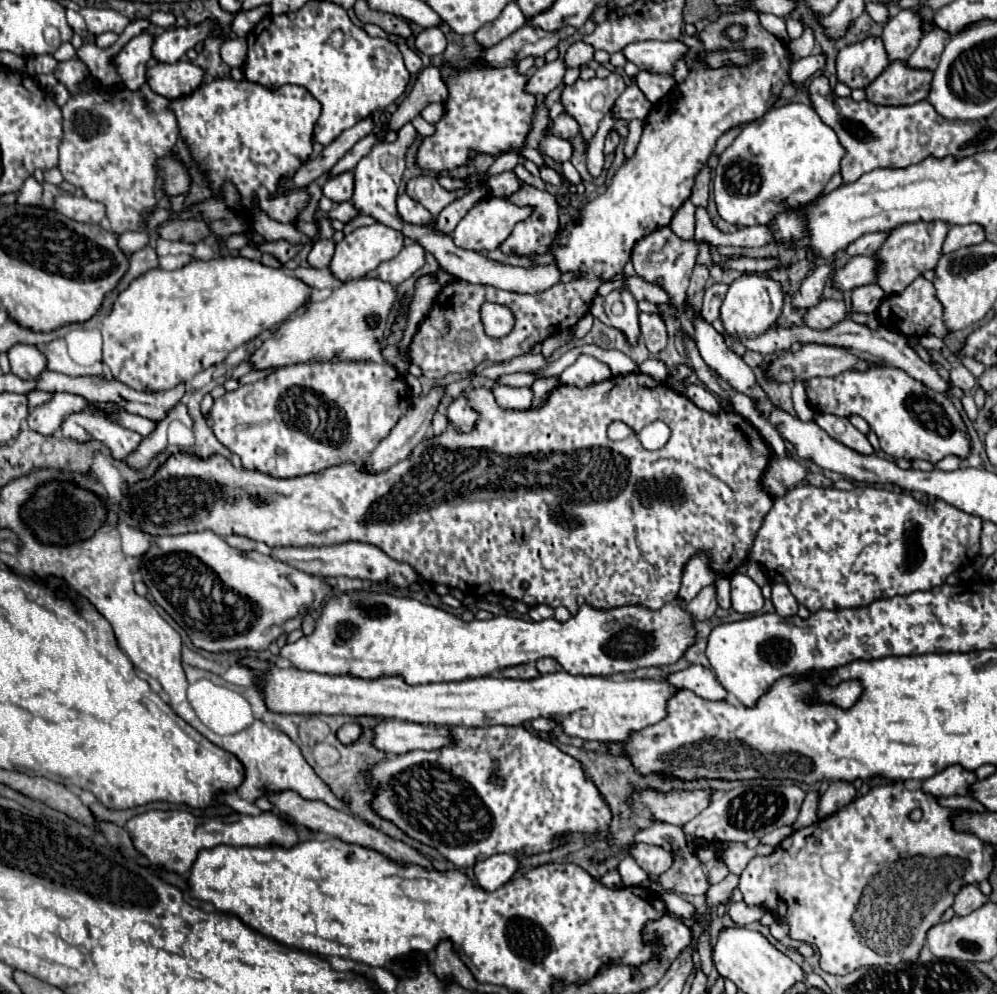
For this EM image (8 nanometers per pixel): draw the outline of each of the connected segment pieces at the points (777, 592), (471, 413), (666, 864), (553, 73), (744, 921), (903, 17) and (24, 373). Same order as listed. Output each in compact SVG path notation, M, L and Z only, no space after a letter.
M772 584L772 602L782 618L798 614L798 602L792 596L792 592L786 588L786 584Z
M458 396L448 406L448 420L458 432L472 432L476 428L480 414L468 404L466 396Z
M636 844L630 848L630 854L636 858L640 868L646 870L648 874L666 872L666 868L670 868L670 860L672 860L670 852L666 852L664 848L658 848L658 846L650 846L650 844Z
M564 60L548 62L546 66L538 68L538 72L536 72L532 78L528 78L526 92L530 92L530 94L548 94L548 92L552 92L554 88L562 86L564 74L566 74L566 64L564 64Z
M744 901L733 902L728 910L733 922L736 922L738 926L748 926L756 920L760 920L764 916L764 908L760 906L749 906Z
M900 10L892 16L882 34L890 60L908 60L924 36L922 32L920 10Z
M14 344L8 350L8 360L12 374L24 380L38 378L46 370L46 360L42 360L42 352L28 344Z

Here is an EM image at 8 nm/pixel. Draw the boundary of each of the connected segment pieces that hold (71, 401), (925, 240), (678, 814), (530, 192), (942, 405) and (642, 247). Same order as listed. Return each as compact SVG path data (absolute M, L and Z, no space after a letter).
M56 392L48 402L30 410L26 424L30 430L50 436L58 430L58 424L62 424L62 416L66 416L66 412L82 412L82 410L88 410L86 398L66 392Z
M904 224L894 228L880 250L874 254L878 258L878 268L876 268L876 284L890 296L902 292L906 284L910 284L914 278L922 276L926 270L936 268L942 242L948 232L948 224Z
M652 790L634 792L636 804L644 804L658 820L674 826L684 826L698 812L702 812L708 806L708 798L710 794L704 790L670 792L670 794L658 794Z
M524 184L520 192L508 196L506 200L514 202L514 204L530 204L534 208L532 216L526 218L522 224L516 224L512 234L500 244L500 250L504 254L512 254L512 256L534 256L534 254L546 254L548 246L554 242L554 236L558 232L558 204L556 198L550 192L544 190L536 190L534 186Z
M872 366L868 370L846 370L838 376L830 378L810 378L804 382L808 404L816 412L830 412L838 416L862 416L870 428L876 432L880 440L880 448L884 454L892 458L904 458L904 460L928 460L928 462L940 462L942 458L956 454L960 458L966 458L970 454L970 438L964 426L964 420L960 418L958 410L950 402L946 394L930 392L922 382L910 378L904 370L894 366Z
M666 226L666 228L658 228L658 232L652 232L650 236L642 238L638 244L634 244L632 264L640 278L644 278L646 282L652 282L652 284L660 284L666 292L670 292L670 296L674 296L672 306L678 306L678 304L686 302L686 288L688 288L692 268L696 264L696 254L698 254L698 242L694 238L682 240Z

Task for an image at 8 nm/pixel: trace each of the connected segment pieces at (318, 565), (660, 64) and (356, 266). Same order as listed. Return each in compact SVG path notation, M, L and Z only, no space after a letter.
M344 542L336 546L326 546L326 548L296 548L296 546L280 546L272 548L270 552L272 558L290 564L310 576L318 578L328 578L328 576L350 576L350 578L366 578L372 582L392 582L394 586L410 586L418 580L418 574L402 562L390 560L378 546L366 544L366 542Z
M646 40L646 42L628 44L622 52L640 70L646 70L646 72L652 72L652 74L674 76L674 66L676 66L678 60L686 58L688 46L682 44L682 42L676 42L676 40L672 40L672 42Z
M374 222L372 226L356 228L352 234L346 234L340 244L336 244L336 254L330 262L330 268L342 282L362 278L364 274L374 270L378 264L392 260L402 250L402 246L404 246L404 234L402 232Z

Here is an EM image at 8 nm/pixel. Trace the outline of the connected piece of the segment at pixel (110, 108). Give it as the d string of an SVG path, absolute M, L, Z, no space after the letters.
M72 58L68 62L58 62L54 76L70 92L68 102L62 106L64 136L58 146L60 150L58 170L62 172L64 180L80 188L88 200L96 200L106 206L110 230L114 234L122 234L128 230L144 230L142 228L144 218L156 208L154 162L158 156L166 156L166 152L174 148L178 132L180 132L176 114L170 110L172 100L152 92L148 84L142 84L136 92L128 90L124 84L102 86L94 82L88 66L78 58Z

